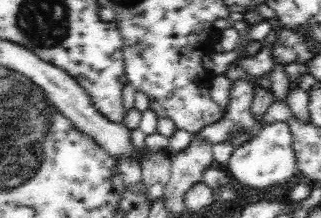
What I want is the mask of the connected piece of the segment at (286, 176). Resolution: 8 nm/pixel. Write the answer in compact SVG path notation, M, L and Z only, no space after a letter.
M288 123L264 124L258 133L241 146L237 146L225 166L232 181L252 189L263 189L274 185L286 184L299 173L297 160L292 146L293 138Z

